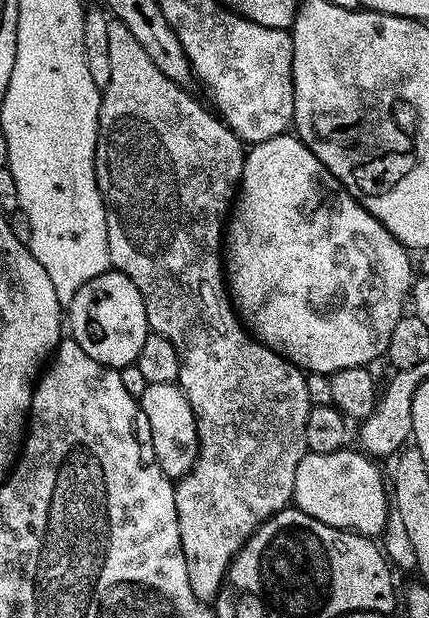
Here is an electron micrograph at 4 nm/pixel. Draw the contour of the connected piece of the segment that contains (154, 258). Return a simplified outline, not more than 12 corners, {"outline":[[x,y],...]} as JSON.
{"outline":[[109,20],[111,265],[177,351],[210,602],[292,504],[304,370],[225,280],[244,142]]}

